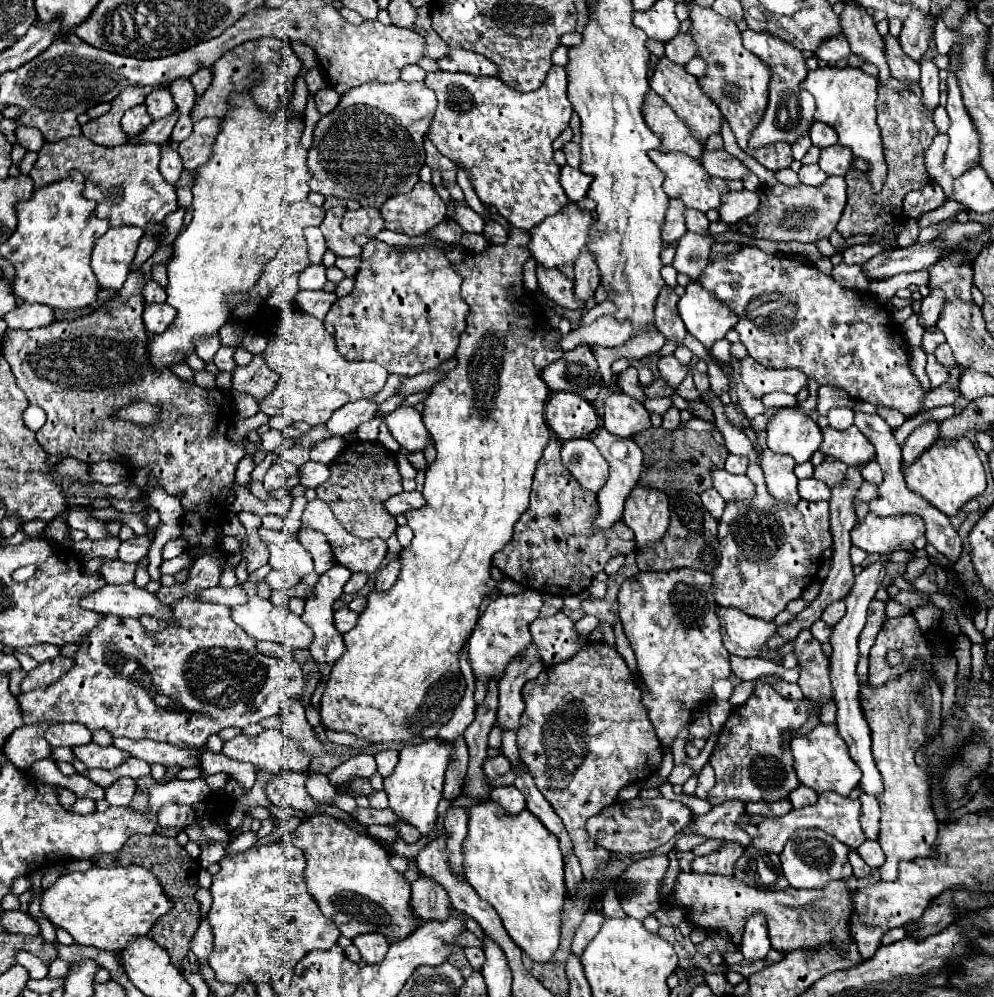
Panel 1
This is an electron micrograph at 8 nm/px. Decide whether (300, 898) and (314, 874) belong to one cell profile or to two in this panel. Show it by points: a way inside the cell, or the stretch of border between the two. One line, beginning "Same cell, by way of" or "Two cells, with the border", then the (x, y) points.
Two cells, with the border (292, 842), (294, 847), (300, 849), (306, 858), (304, 879), (306, 880), (306, 887), (310, 895), (318, 904), (322, 915), (333, 921)

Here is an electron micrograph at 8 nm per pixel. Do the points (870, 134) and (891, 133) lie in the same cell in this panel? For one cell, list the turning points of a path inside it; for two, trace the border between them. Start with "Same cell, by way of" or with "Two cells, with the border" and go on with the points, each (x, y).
Two cells, with the border (882, 189), (887, 175), (887, 167), (886, 162), (883, 162), (882, 136), (877, 124), (877, 111), (875, 108), (879, 83)

